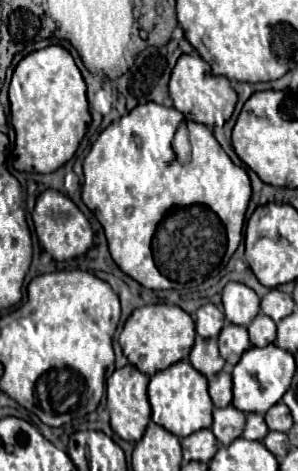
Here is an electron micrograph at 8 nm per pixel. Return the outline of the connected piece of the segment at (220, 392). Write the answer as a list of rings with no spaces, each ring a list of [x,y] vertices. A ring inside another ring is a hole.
[[[220,371],[208,381],[208,391],[214,407],[228,407],[232,403],[232,377],[228,371]]]

